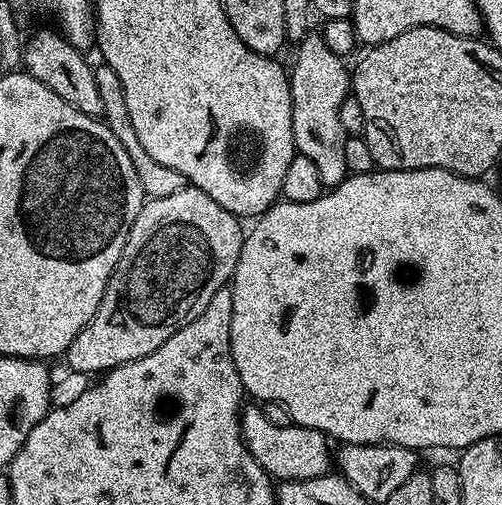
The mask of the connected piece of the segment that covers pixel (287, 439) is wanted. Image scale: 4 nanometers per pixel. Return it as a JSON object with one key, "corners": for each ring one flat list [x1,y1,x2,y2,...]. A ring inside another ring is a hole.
{"corners":[[246,404,242,408,242,439,252,452,256,464,264,468,271,479,278,482,288,480,316,480,316,476,324,476,332,470,332,450,330,454,331,439,307,426,277,426,264,416,261,405]]}

